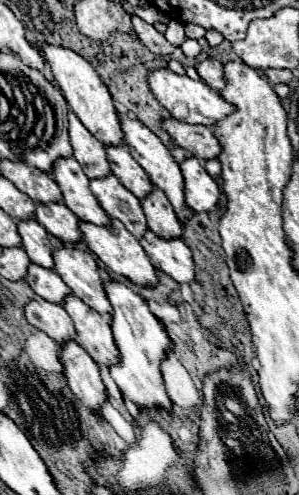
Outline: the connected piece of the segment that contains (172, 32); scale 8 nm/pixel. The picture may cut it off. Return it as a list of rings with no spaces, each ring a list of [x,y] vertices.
[[[172,20],[164,36],[166,36],[166,40],[168,40],[172,46],[180,46],[180,44],[184,42],[184,38],[186,38],[186,36],[184,36],[184,24]]]

